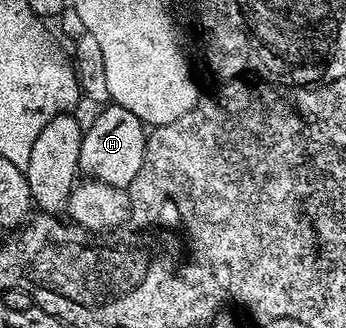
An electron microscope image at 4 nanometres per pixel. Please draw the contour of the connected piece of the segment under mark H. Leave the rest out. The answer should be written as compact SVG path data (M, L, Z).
M109 103L101 107L100 112L83 129L81 138L81 154L78 156L79 171L89 180L114 188L127 189L134 182L134 174L142 170L144 147L148 141L146 125L130 110Z

